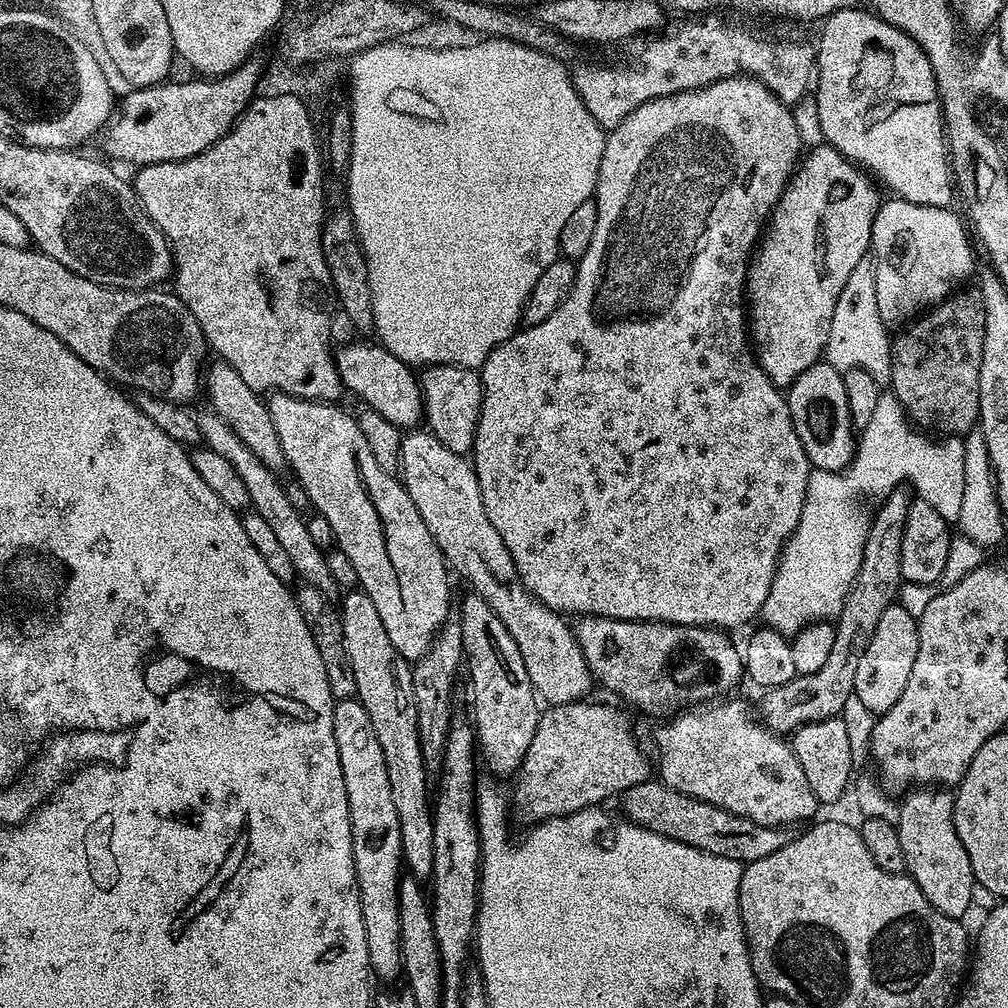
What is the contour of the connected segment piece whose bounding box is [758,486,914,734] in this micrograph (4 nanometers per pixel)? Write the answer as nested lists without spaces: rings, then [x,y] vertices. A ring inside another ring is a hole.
[[[901,486],[889,492],[887,496],[879,501],[874,515],[871,517],[866,534],[866,546],[862,553],[862,564],[858,569],[857,577],[854,578],[852,589],[846,594],[845,604],[841,612],[835,617],[834,627],[834,650],[830,650],[830,658],[826,658],[826,663],[822,665],[814,674],[805,676],[797,675],[786,686],[767,689],[764,701],[758,708],[758,716],[761,721],[777,734],[791,734],[804,724],[818,722],[819,720],[829,720],[831,716],[840,716],[843,708],[847,706],[848,700],[854,696],[854,674],[858,674],[858,662],[862,659],[862,654],[866,654],[866,646],[870,646],[870,638],[874,638],[874,630],[878,622],[882,619],[888,607],[897,603],[902,585],[902,534],[906,534],[908,525],[908,515],[912,509],[913,493],[907,487]]]

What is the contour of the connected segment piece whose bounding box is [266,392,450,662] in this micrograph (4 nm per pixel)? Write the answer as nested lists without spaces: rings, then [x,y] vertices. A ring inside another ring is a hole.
[[[272,392],[267,397],[266,403],[270,410],[270,418],[274,418],[274,430],[278,430],[278,442],[282,442],[282,450],[287,467],[292,467],[292,472],[296,475],[298,483],[304,487],[304,492],[308,495],[308,500],[313,504],[315,511],[330,524],[333,531],[335,547],[344,551],[344,556],[348,559],[350,567],[356,571],[356,576],[360,579],[359,587],[368,595],[370,602],[374,602],[374,607],[378,610],[378,618],[382,618],[382,626],[386,626],[386,634],[390,634],[390,642],[394,642],[394,650],[402,654],[402,658],[409,662],[415,662],[422,658],[422,654],[428,652],[432,640],[435,638],[444,621],[449,619],[448,612],[448,585],[450,578],[446,571],[446,566],[436,566],[436,608],[428,608],[430,614],[418,614],[418,616],[408,616],[408,608],[402,606],[396,578],[392,574],[392,568],[388,564],[386,552],[384,552],[384,542],[380,536],[380,528],[386,528],[384,518],[378,510],[378,506],[372,500],[372,494],[366,486],[364,474],[360,460],[356,458],[358,452],[364,452],[364,456],[370,455],[366,438],[363,437],[362,430],[357,424],[355,415],[347,416],[342,409],[336,408],[335,403],[323,400],[303,400],[297,396],[287,396],[284,392]]]

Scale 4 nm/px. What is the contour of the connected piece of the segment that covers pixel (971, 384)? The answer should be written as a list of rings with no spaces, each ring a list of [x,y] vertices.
[[[979,291],[959,292],[946,300],[941,300],[923,314],[917,315],[903,329],[905,332],[892,340],[890,391],[896,395],[908,420],[917,429],[940,438],[967,437],[968,433],[977,427],[980,418],[978,370],[982,366],[982,338],[986,334],[986,310]]]

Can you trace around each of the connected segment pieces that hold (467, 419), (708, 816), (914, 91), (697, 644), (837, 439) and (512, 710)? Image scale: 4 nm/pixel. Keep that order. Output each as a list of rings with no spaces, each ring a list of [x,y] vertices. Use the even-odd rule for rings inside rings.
[[[433,364],[425,367],[423,372],[419,382],[420,391],[424,395],[427,431],[438,438],[446,450],[454,450],[454,454],[467,457],[476,441],[476,427],[484,401],[484,387],[479,371],[474,368],[459,368],[453,364]]]
[[[656,778],[645,779],[642,784],[627,788],[622,793],[622,800],[623,815],[639,828],[657,832],[686,846],[706,850],[710,854],[718,854],[722,858],[734,858],[743,865],[753,864],[758,858],[766,858],[766,854],[774,854],[774,850],[782,850],[782,846],[786,846],[786,842],[793,838],[793,833],[787,827],[762,826],[750,818],[667,788]]]
[[[840,8],[827,17],[820,32],[820,48],[818,44],[814,52],[814,97],[823,143],[871,173],[885,189],[892,191],[889,193],[893,197],[922,206],[947,208],[953,203],[952,172],[948,169],[950,149],[928,55],[904,32],[861,8]]]
[[[581,615],[574,624],[574,635],[580,643],[586,666],[597,685],[605,684],[628,704],[649,712],[652,716],[668,718],[693,706],[704,706],[717,698],[727,697],[745,679],[744,661],[739,647],[732,645],[727,631],[703,628],[693,624],[670,624],[659,620],[615,620],[610,617]]]
[[[826,362],[810,366],[788,385],[786,399],[798,442],[802,442],[802,450],[806,450],[809,465],[831,472],[840,472],[848,467],[856,454],[857,437],[854,435],[852,415],[848,412],[843,375]]]
[[[468,594],[460,604],[458,619],[462,626],[463,659],[472,679],[472,708],[476,711],[474,731],[479,751],[498,775],[515,773],[526,758],[526,750],[530,750],[542,711],[530,674],[526,674],[526,662],[522,662],[518,642],[514,642],[510,630],[502,626],[502,618],[498,618],[480,596]]]

